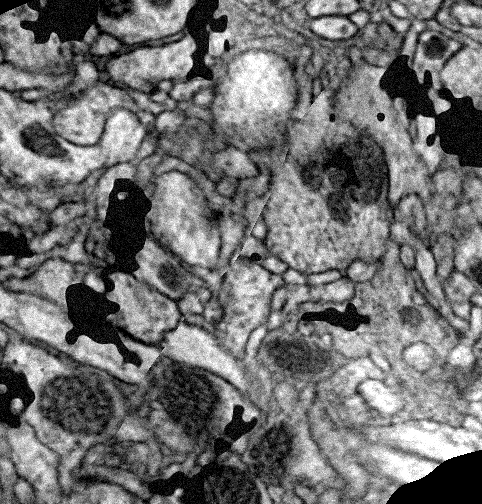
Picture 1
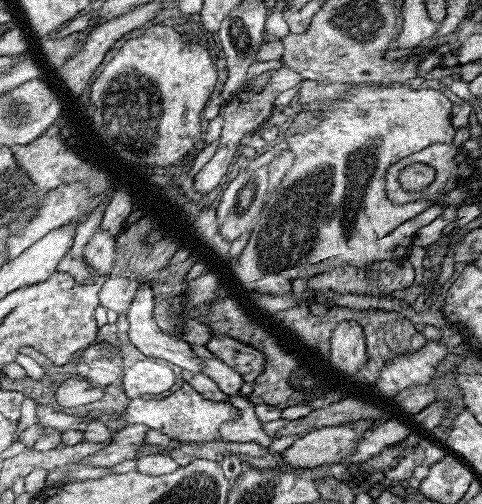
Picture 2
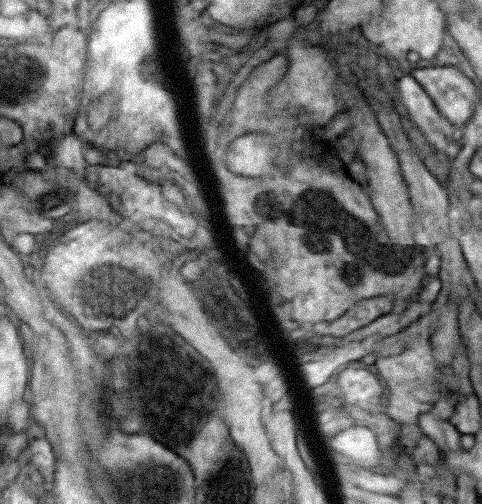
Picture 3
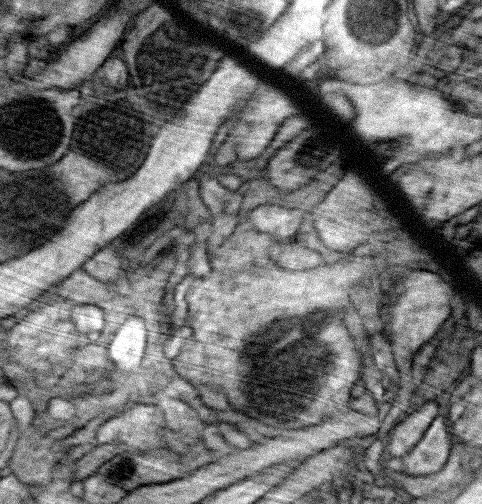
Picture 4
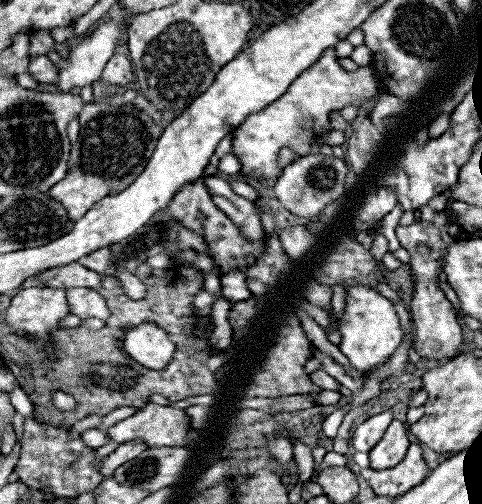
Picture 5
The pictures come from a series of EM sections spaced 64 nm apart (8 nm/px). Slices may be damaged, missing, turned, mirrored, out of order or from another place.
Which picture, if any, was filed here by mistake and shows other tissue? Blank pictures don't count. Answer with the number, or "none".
none

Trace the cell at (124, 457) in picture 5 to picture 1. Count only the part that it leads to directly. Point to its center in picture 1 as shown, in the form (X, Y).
(459, 285)

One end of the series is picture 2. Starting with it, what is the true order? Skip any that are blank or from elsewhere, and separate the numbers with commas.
2, 3, 4, 5, 1

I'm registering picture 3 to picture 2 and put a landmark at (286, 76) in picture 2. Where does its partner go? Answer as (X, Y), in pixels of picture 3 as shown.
(65, 153)

